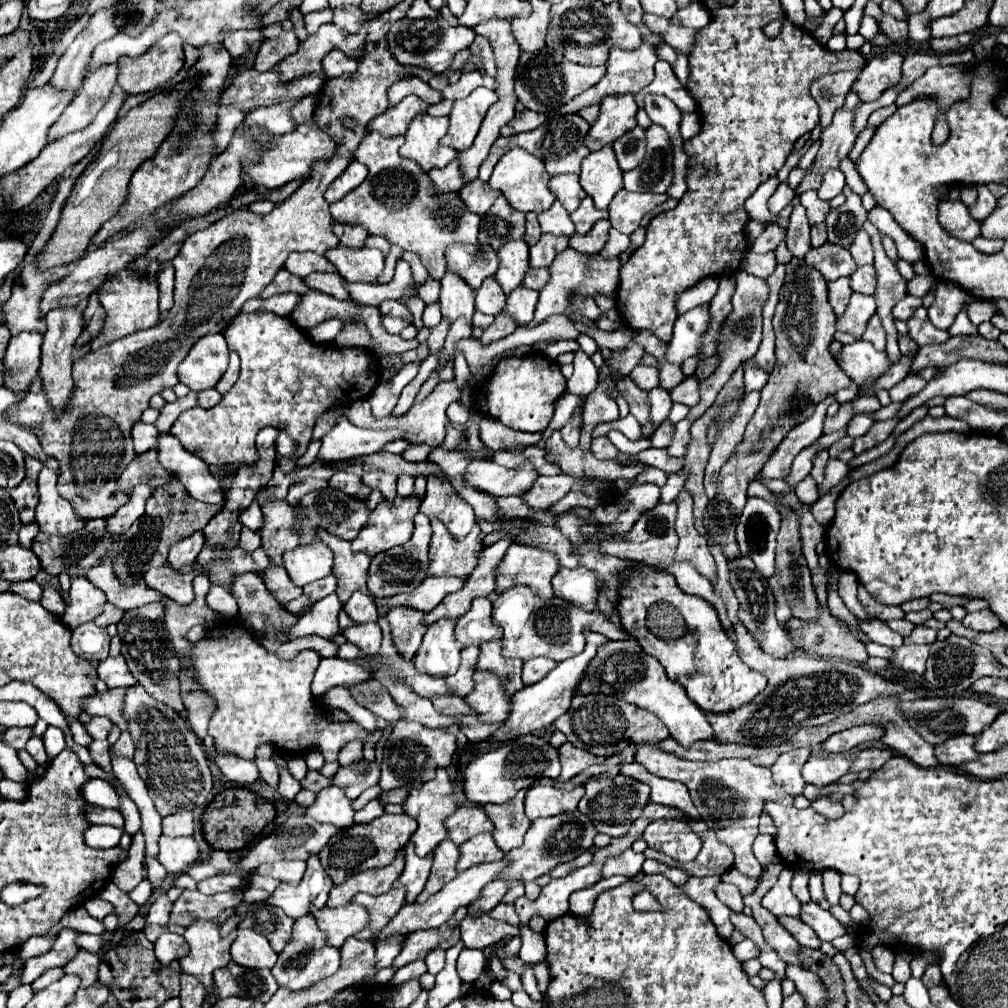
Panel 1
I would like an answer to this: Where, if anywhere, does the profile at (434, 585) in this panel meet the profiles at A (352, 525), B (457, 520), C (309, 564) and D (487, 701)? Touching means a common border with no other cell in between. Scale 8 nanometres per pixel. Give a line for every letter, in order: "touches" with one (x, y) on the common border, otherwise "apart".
A: apart
B: apart
C: apart
D: apart

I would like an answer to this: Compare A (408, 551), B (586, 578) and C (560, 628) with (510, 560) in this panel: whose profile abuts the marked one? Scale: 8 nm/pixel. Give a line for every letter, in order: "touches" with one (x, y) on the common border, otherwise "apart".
A: apart
B: touches (551, 580)
C: touches (529, 587)

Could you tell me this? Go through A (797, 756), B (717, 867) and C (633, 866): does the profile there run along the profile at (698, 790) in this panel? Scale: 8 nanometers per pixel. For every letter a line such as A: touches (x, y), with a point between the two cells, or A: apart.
A: touches (779, 784)
B: touches (720, 841)
C: apart

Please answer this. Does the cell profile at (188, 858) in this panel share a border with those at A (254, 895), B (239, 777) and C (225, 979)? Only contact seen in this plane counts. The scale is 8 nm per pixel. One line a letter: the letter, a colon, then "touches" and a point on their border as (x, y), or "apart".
A: apart
B: apart
C: apart

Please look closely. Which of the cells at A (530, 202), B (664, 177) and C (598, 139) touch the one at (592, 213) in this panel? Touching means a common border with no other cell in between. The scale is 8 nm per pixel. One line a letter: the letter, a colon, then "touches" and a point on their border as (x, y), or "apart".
A: apart
B: apart
C: apart

